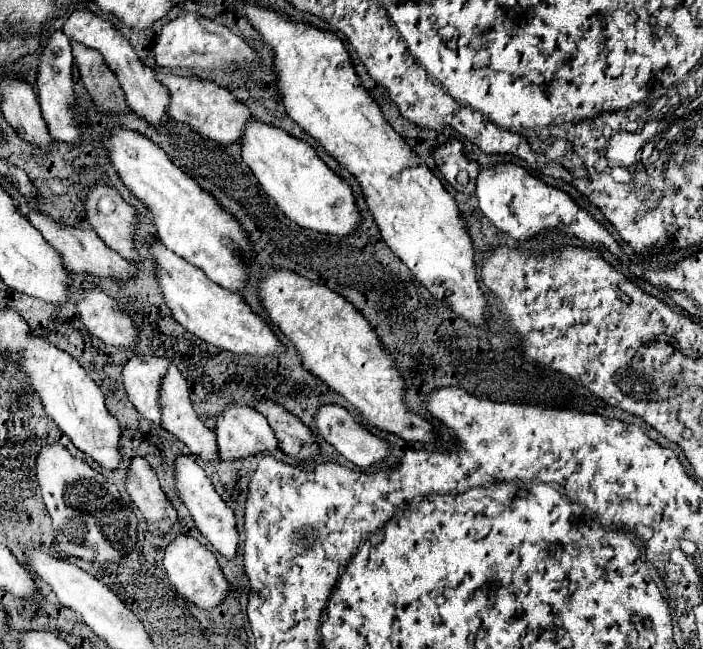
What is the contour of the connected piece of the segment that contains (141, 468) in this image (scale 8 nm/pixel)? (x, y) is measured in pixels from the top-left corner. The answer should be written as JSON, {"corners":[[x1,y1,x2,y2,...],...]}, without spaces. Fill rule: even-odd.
{"corners":[[142,457,132,459,126,477,126,489,136,507,140,509,140,513,144,515,148,531,156,537,164,537,166,533,170,533,178,519,178,513,168,501,166,493,162,491,158,477,146,459]]}

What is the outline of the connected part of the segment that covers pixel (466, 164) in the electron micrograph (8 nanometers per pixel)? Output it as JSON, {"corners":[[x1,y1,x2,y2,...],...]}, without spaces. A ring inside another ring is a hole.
{"corners":[[452,139,450,143,438,147,434,151,434,157,436,157,436,163,438,163,438,171,446,177,446,181,456,191,462,191,466,195,474,195,474,191,476,191,476,177,480,175,480,165,466,157,464,145,460,141],[462,171,468,171,468,187,458,181,458,175]]}

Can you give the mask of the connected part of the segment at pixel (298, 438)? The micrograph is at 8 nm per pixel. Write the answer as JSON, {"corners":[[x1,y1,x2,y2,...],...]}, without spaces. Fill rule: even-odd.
{"corners":[[262,399,256,403,256,411,260,411,270,427,274,429,280,449,300,461,310,461,318,455,318,443,314,433,294,415,290,415,284,407,278,407,276,403,270,403,268,399]]}

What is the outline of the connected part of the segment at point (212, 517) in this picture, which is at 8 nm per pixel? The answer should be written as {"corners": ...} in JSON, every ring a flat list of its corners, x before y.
{"corners":[[182,455,176,459,176,491,178,491,180,499,186,503,188,511,194,517,196,527,208,539,208,543,226,559,234,559,236,551,238,551,238,543,240,543,240,535,236,531,236,517,234,517,232,509,220,499,212,481,206,477,204,469,196,463,194,457]]}

